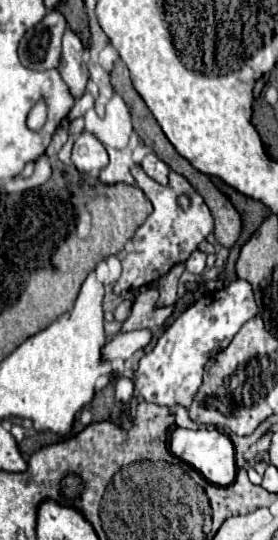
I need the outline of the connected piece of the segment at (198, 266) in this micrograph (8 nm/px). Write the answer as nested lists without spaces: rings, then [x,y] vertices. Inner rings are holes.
[[[194,251],[186,261],[186,269],[194,275],[200,275],[204,271],[204,267],[206,267],[206,253],[202,253],[202,251]]]

